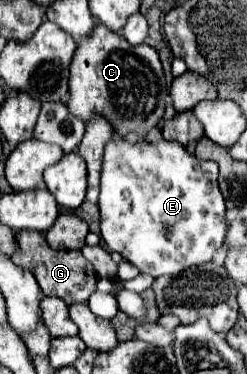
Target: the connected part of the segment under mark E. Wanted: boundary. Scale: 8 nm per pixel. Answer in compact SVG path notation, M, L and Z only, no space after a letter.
M115 134L105 146L99 194L99 226L107 248L119 252L127 262L137 266L139 272L151 274L153 278L179 274L185 268L213 260L213 254L223 246L227 232L225 200L217 184L217 172L215 162L197 158L175 140L131 142Z

